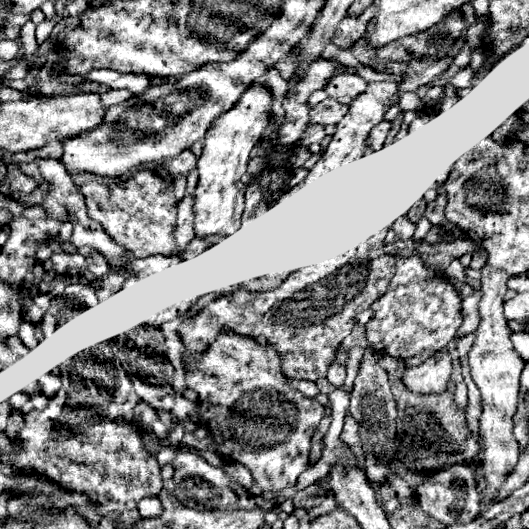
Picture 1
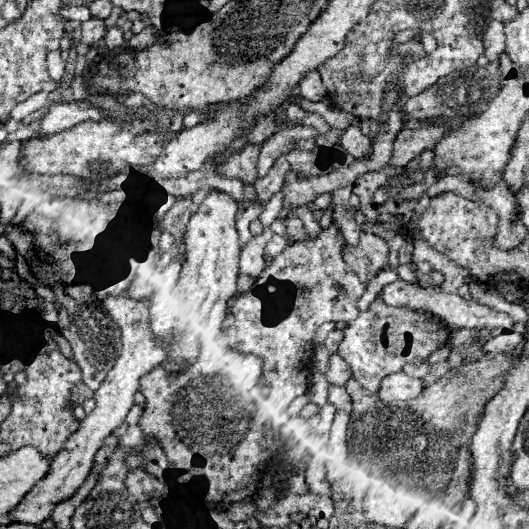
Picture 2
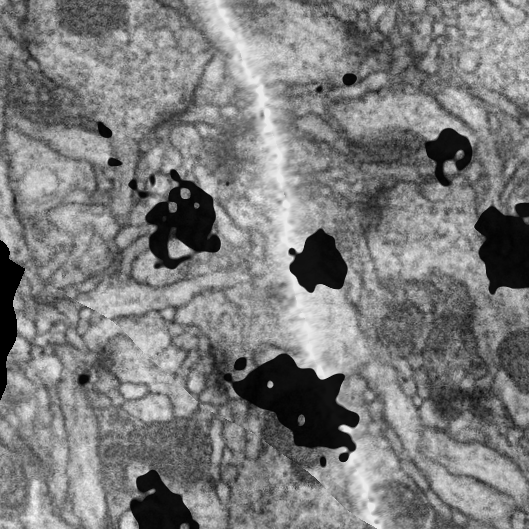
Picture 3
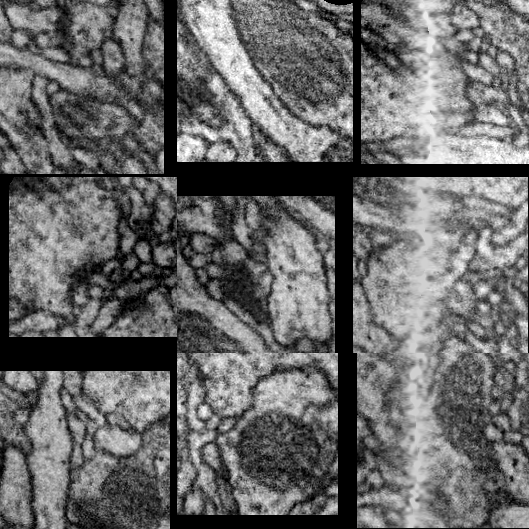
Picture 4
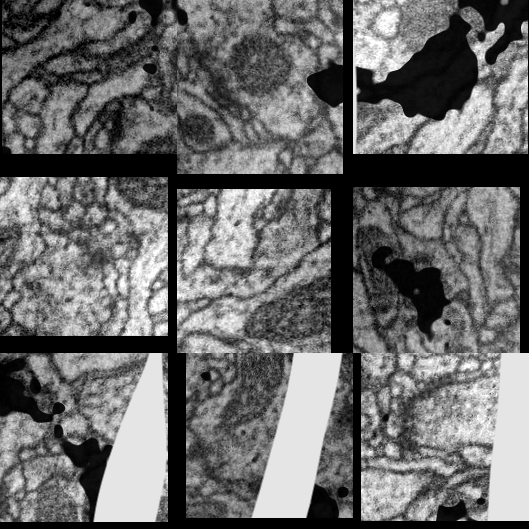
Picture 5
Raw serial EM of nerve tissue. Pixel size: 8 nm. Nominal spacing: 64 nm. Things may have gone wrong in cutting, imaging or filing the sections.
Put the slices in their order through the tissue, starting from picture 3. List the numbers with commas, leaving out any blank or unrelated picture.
3, 2, 4, 1, 5

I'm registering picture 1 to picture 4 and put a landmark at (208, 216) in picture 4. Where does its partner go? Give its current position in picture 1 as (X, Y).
(308, 116)

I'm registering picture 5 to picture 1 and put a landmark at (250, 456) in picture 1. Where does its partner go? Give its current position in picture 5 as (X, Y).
(252, 102)

